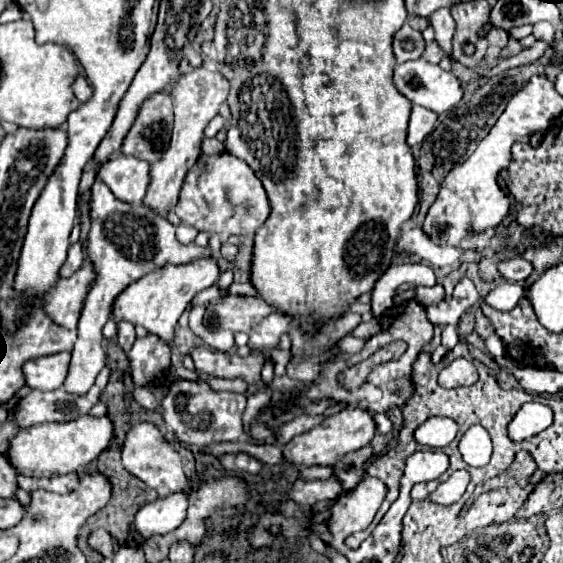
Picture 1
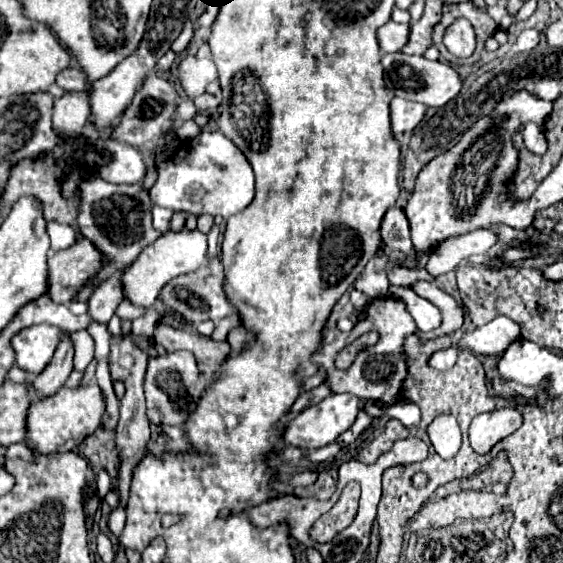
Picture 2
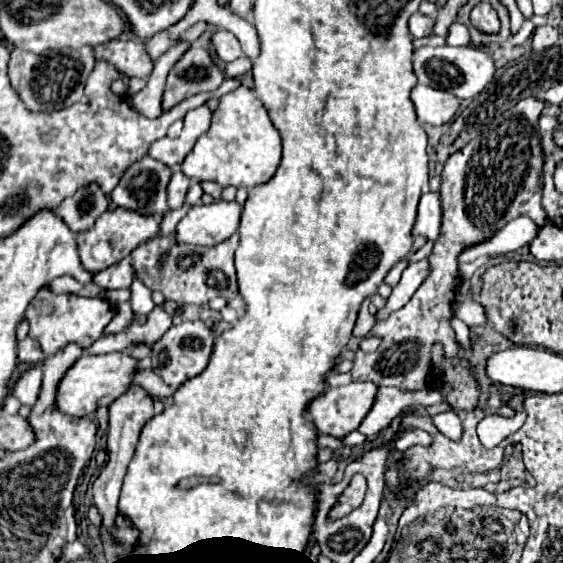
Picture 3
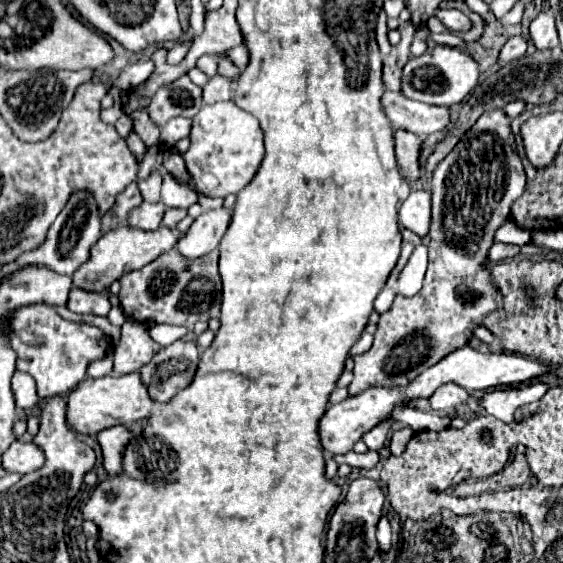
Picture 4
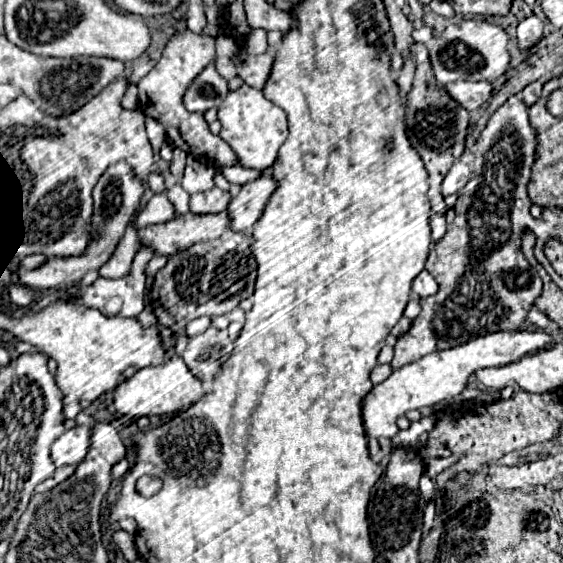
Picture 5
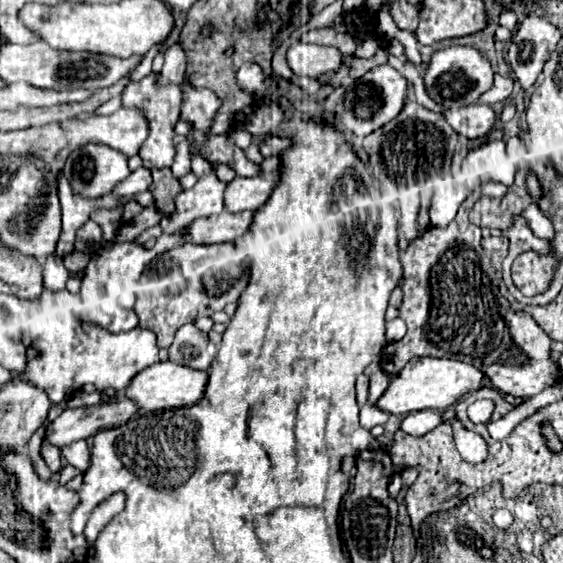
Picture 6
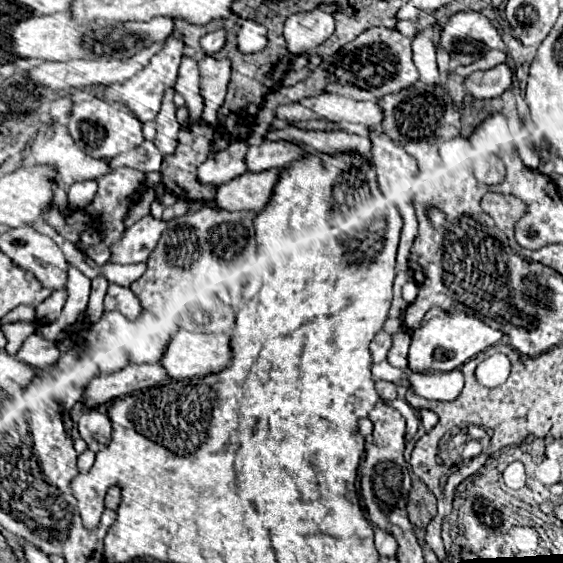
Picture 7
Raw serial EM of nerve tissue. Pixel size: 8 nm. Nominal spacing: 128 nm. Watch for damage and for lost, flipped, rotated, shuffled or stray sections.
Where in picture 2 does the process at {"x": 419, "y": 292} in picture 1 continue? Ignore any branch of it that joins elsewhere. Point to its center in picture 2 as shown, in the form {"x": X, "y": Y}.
{"x": 453, "y": 316}

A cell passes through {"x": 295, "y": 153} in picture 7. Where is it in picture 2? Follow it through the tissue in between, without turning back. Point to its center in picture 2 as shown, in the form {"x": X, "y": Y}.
{"x": 178, "y": 253}

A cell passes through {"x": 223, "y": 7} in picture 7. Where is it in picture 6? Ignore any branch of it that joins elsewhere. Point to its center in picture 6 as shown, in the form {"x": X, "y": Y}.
{"x": 125, "y": 30}

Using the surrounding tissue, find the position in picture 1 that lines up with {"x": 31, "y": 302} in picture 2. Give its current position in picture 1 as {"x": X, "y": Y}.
{"x": 54, "y": 324}

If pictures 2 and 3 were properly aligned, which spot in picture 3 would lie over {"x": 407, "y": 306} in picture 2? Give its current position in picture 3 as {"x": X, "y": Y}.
{"x": 422, "y": 303}

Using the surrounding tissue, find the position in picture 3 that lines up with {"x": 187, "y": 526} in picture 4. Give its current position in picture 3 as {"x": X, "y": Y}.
{"x": 188, "y": 502}

